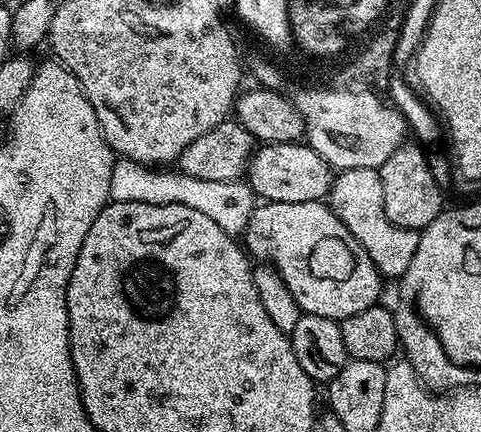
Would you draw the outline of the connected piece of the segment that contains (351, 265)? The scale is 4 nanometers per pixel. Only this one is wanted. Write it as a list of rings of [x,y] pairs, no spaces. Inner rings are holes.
[[[323,201],[264,202],[257,205],[244,230],[242,242],[253,259],[260,258],[256,260],[271,264],[280,273],[286,288],[290,288],[290,296],[294,296],[298,308],[305,314],[343,320],[381,301],[382,275],[376,271],[374,260],[370,260],[366,248],[362,248],[346,224],[342,224],[342,220],[338,220],[338,216]]]

